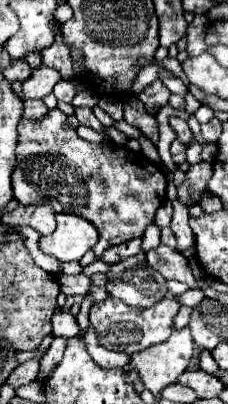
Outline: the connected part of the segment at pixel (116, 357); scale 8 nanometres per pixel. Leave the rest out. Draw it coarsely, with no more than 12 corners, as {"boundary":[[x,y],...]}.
{"boundary":[[88,328],[84,342],[100,368],[124,368],[128,356],[102,348]]}

